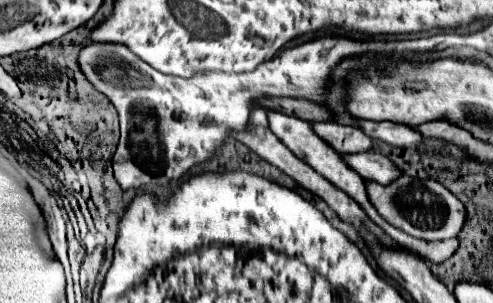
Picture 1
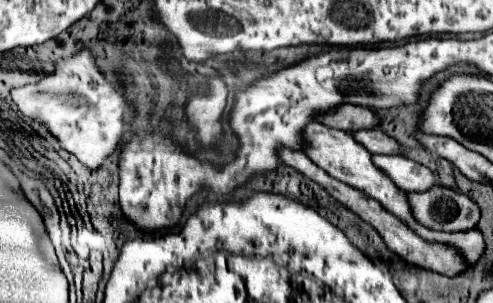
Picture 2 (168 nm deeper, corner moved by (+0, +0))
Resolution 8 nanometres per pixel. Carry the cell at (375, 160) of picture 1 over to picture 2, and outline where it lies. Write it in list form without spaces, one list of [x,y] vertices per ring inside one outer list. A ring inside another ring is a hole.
[[[378,154],[372,156],[372,162],[404,192],[424,192],[424,188],[434,184],[434,174],[426,166],[398,154]]]

